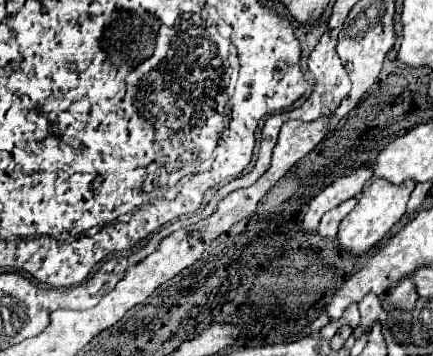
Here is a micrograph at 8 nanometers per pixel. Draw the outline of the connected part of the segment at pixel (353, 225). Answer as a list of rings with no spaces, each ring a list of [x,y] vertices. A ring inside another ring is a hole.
[[[377,178],[369,188],[363,190],[357,206],[341,222],[339,234],[337,234],[339,246],[343,246],[343,250],[353,252],[353,254],[363,254],[363,252],[371,250],[403,218],[403,214],[407,212],[407,200],[409,200],[413,188],[415,188],[415,182],[411,182],[411,180],[395,186],[395,184],[387,182],[385,178]]]

